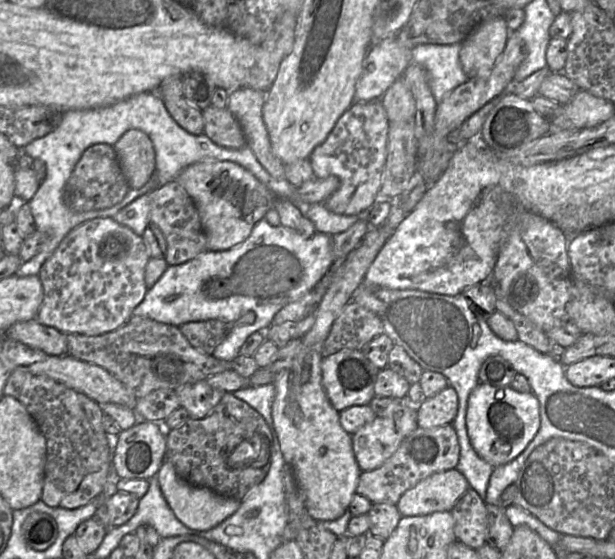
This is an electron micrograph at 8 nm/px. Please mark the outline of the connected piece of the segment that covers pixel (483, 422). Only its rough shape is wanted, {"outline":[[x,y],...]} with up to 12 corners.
{"outline":[[479,383],[470,442],[493,467],[520,455],[540,428],[533,392]]}

